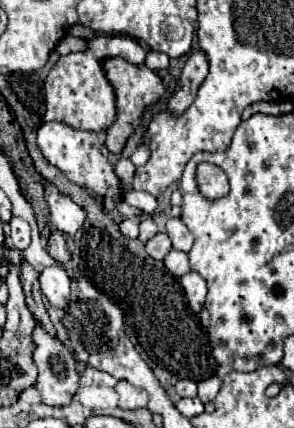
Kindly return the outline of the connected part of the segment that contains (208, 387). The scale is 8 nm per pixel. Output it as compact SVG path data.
M213 373L213 375L209 375L209 379L203 379L197 384L197 396L203 403L207 403L207 401L215 399L219 389L221 389L221 379L217 373Z

